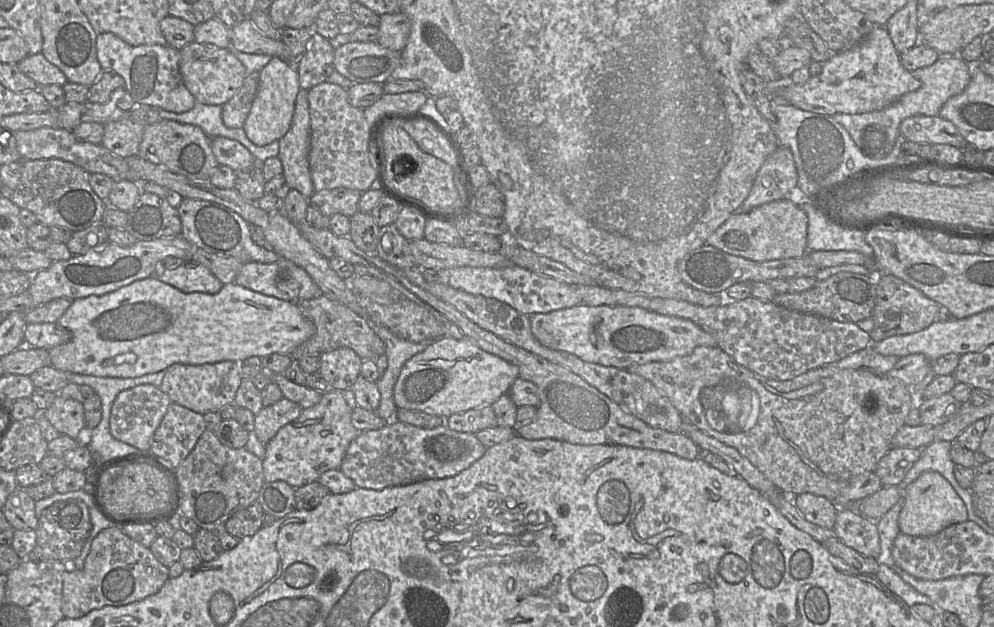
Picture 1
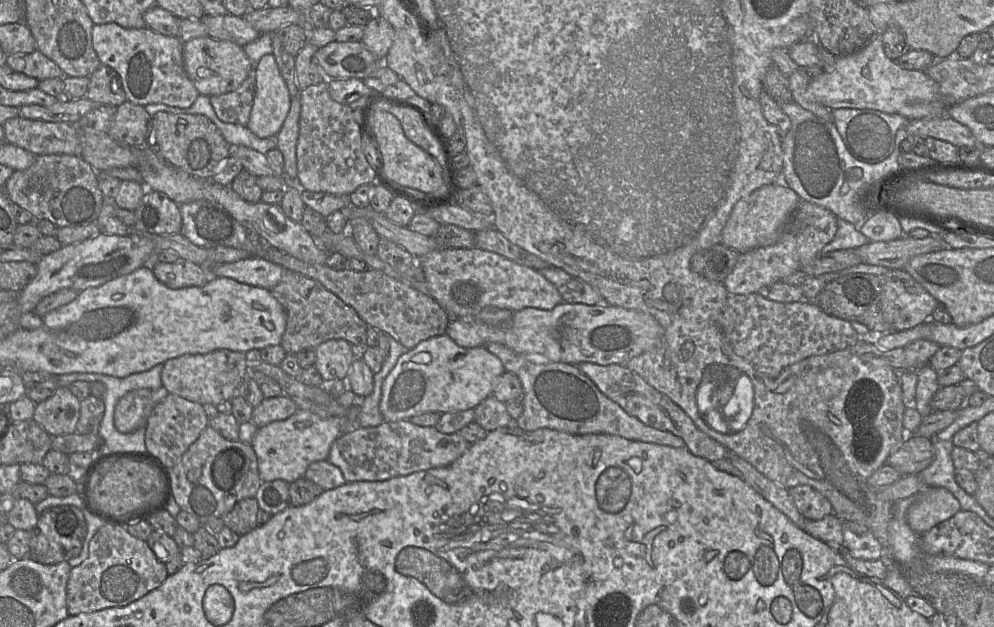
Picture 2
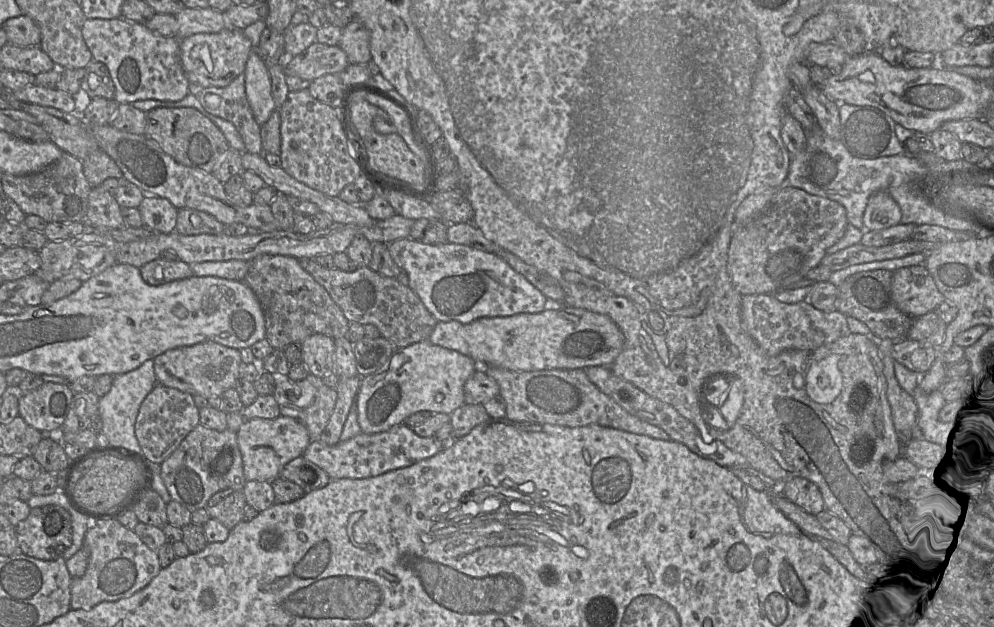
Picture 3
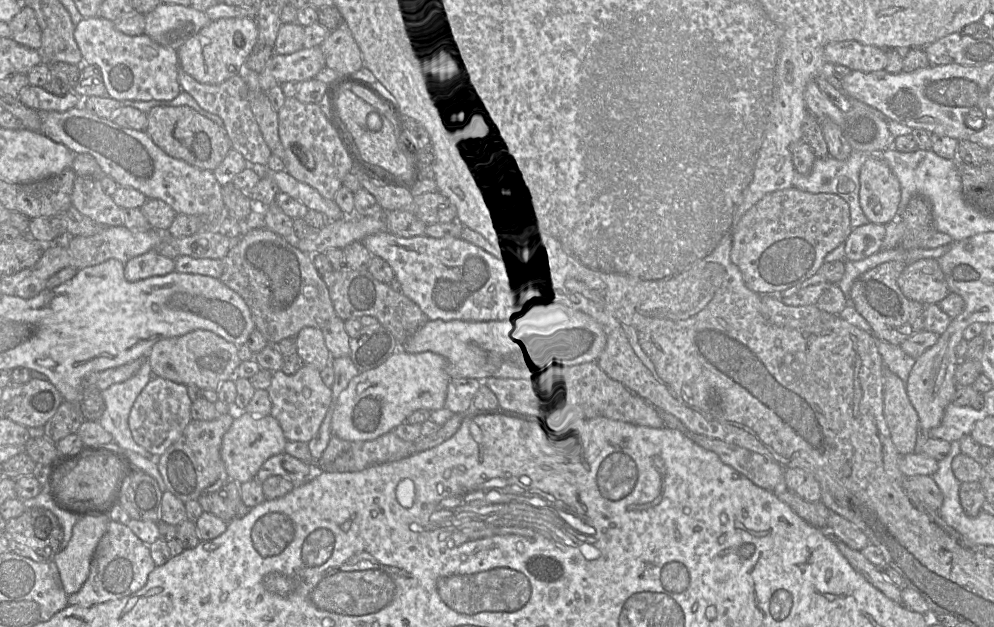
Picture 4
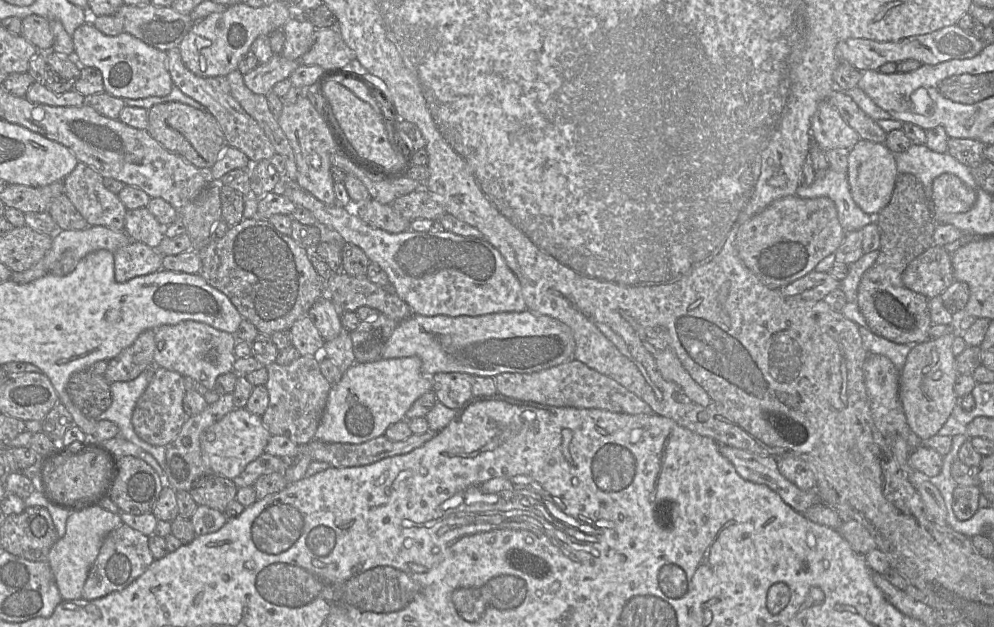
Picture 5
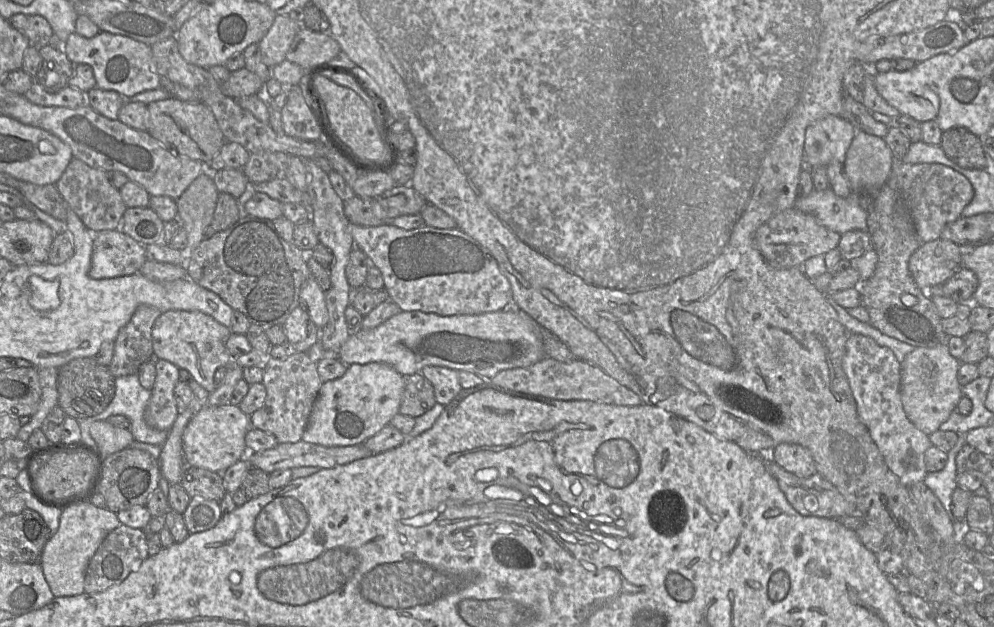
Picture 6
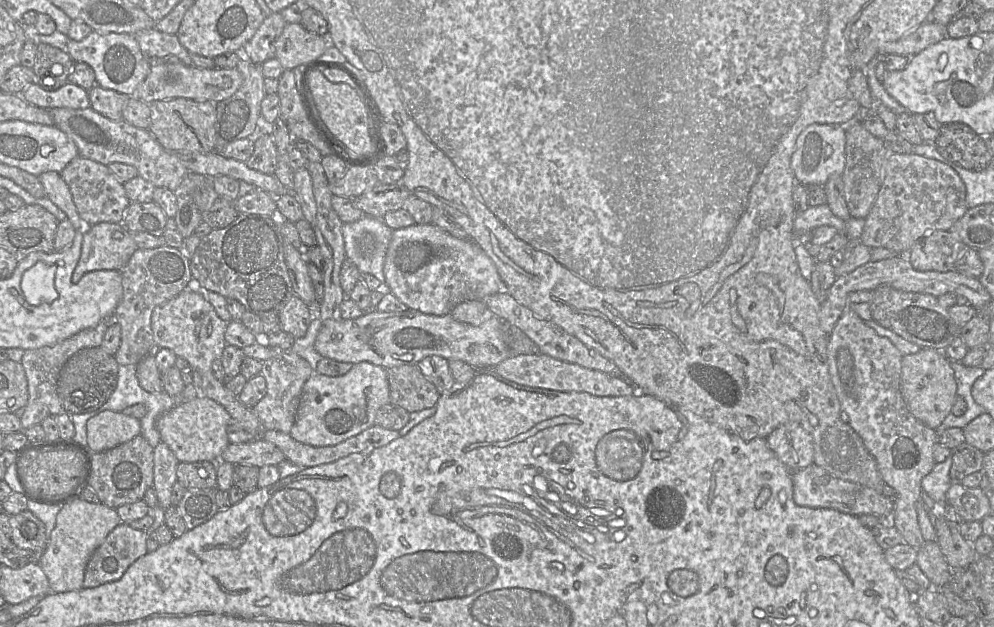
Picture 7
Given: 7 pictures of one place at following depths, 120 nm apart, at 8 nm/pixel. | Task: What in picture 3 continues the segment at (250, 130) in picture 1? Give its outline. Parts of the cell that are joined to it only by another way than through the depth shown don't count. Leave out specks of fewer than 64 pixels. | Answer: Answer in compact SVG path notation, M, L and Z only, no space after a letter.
M255 51L251 52L243 74L248 103L255 121L262 126L276 109L276 104L271 93L268 67Z

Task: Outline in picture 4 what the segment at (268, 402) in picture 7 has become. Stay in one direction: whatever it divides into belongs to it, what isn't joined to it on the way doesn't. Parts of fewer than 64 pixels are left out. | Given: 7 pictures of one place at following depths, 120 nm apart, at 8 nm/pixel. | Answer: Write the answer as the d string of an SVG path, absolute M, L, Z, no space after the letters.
M309 364L292 375L282 370L272 372L272 382L267 390L272 403L270 416L279 422L287 440L308 443L318 433L333 400L331 387L323 382L320 372Z

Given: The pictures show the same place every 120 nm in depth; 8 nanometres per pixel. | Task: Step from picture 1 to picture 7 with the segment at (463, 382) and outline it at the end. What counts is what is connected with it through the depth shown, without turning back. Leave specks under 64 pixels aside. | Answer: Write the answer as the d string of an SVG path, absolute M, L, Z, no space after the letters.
M360 362L342 376L326 376L314 372L303 386L296 421L289 435L298 442L314 447L332 446L375 425L378 411L390 403L389 383L385 368Z

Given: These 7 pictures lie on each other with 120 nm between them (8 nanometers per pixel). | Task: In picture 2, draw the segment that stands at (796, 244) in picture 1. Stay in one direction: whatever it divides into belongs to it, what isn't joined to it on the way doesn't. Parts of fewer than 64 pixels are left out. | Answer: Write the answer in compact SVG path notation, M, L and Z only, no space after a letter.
M765 185L747 197L740 199L733 207L721 233L721 243L739 253L775 243L781 229L796 210L800 197L788 186Z

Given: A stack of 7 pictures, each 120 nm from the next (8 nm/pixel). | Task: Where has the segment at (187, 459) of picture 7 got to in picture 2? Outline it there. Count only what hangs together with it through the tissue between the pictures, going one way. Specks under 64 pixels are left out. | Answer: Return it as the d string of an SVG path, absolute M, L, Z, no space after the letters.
M299 410L285 420L258 428L251 446L256 453L262 482L283 480L292 483L303 478L310 464L327 460L333 442L345 431L340 418L322 418L308 410Z

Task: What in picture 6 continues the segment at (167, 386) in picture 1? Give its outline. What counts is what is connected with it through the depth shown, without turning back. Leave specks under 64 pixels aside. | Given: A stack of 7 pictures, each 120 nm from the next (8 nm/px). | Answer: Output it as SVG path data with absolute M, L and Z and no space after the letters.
M169 310L157 317L152 328L152 346L156 359L167 360L187 370L210 394L216 390L215 371L226 367L232 357L226 349L230 327L200 311Z

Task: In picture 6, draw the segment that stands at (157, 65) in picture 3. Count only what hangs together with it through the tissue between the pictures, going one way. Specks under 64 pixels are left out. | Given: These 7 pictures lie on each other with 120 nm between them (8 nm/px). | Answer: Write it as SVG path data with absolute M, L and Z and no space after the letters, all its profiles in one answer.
M100 31L96 36L86 38L73 32L64 43L63 51L74 65L91 66L98 88L115 91L124 98L162 86L151 46L130 37Z

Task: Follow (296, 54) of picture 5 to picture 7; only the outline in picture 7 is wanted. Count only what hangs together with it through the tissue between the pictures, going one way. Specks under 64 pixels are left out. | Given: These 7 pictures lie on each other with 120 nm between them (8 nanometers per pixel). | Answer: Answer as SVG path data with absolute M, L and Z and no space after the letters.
M280 13L266 16L253 37L242 47L241 54L259 65L268 59L275 58L274 43L286 24Z

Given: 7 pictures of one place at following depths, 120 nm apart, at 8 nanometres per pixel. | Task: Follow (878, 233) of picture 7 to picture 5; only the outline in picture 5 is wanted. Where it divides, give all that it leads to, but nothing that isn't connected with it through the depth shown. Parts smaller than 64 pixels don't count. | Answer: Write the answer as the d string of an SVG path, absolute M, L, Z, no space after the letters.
M943 173L937 178L934 179L932 185L932 197L931 197L931 212L937 224L945 224L941 223L941 219L946 214L955 214L955 213L964 213L969 211L975 204L977 200L976 192L967 186L960 178L951 173Z

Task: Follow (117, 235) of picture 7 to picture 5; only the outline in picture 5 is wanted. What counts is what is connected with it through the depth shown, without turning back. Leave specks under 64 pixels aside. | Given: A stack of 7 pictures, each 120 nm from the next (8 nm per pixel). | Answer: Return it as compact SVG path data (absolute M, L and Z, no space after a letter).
M131 241L113 252L114 277L118 283L159 271L163 268L162 255L146 244Z

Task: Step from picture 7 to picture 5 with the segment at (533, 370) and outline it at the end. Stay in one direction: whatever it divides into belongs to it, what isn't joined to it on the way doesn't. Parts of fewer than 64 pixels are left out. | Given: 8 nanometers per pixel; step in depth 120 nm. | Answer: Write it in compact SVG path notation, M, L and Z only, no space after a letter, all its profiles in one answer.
M576 359L537 372L501 373L494 379L498 393L519 402L555 407L598 408L631 415L653 413L651 407L634 393Z

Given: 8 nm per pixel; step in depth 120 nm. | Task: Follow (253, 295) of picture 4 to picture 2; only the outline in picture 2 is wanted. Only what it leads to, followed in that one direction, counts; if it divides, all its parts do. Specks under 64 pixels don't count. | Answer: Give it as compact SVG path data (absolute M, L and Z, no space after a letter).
M284 270L281 281L270 292L286 314L286 328L280 345L287 354L295 355L333 339L346 340L356 349L367 347L366 322L351 306L317 280Z

